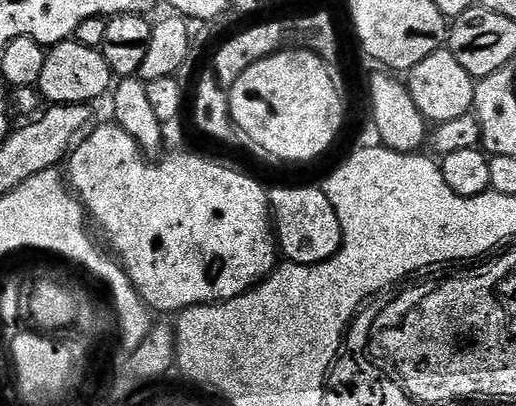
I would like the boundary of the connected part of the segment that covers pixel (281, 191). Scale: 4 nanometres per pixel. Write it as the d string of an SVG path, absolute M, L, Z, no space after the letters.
M319 186L276 187L268 191L268 205L274 224L278 251L289 263L314 265L333 259L344 243L336 207Z

